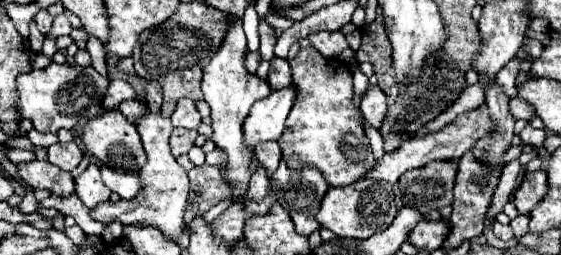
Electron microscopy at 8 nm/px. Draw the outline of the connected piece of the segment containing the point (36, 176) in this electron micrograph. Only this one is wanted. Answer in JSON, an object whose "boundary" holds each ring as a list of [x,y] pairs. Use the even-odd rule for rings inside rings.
{"boundary":[[[32,160],[28,164],[18,164],[18,172],[32,188],[44,188],[50,190],[52,196],[68,198],[74,194],[74,178],[70,172],[58,170],[50,162]]]}

